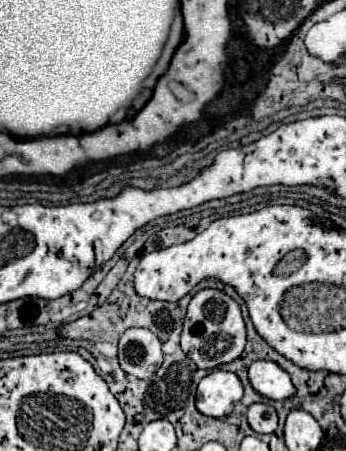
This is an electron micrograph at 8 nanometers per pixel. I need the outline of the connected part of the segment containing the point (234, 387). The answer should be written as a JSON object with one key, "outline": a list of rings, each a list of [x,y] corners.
{"outline":[[[214,369],[206,375],[196,389],[196,409],[206,417],[226,417],[232,413],[234,405],[242,399],[240,379],[222,369]]]}

